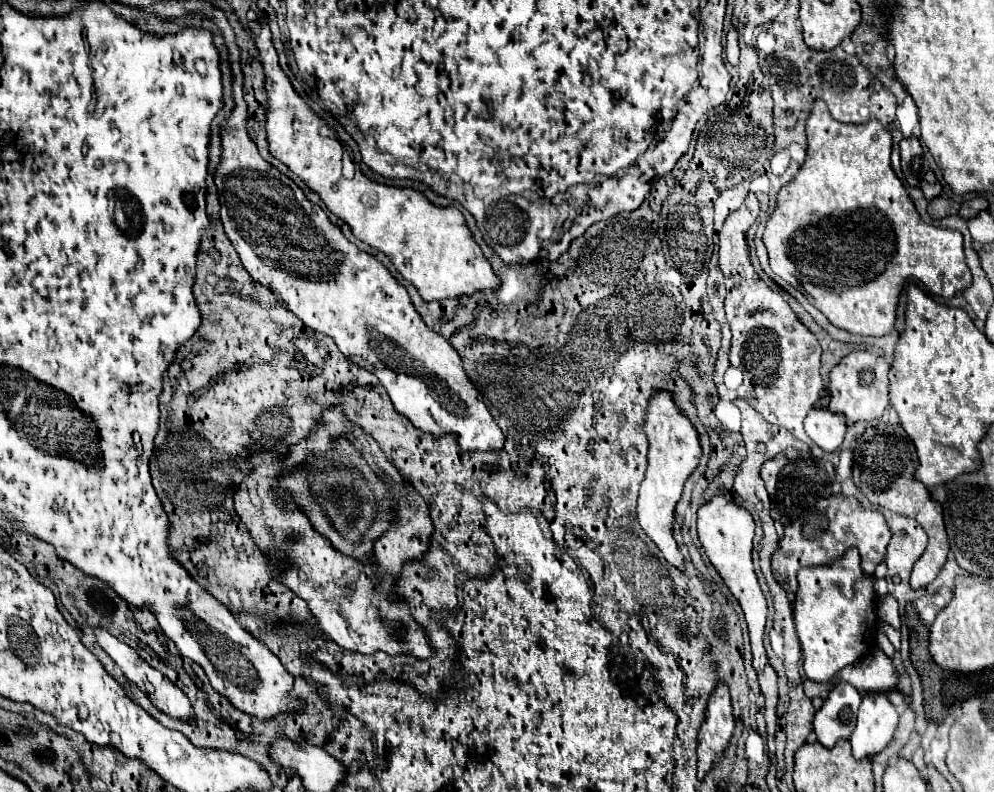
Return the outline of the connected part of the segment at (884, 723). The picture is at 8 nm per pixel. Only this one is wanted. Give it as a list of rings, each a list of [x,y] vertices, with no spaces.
[[[869,692],[867,696],[863,696],[857,724],[849,738],[853,758],[873,758],[881,750],[885,750],[893,738],[897,720],[899,714],[883,692]]]

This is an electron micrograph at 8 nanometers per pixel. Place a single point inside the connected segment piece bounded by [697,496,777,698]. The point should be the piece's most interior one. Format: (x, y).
(725, 529)

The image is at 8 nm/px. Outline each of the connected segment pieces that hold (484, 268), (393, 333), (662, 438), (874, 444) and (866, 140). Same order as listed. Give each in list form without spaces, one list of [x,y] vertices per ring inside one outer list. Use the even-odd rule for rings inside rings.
[[[261,30],[261,40],[257,38],[255,48],[265,72],[265,128],[271,156],[281,160],[307,184],[309,190],[319,194],[329,212],[341,218],[357,240],[389,256],[397,272],[411,282],[427,302],[459,298],[481,288],[499,286],[499,278],[493,274],[491,264],[473,240],[469,228],[465,226],[465,218],[457,208],[437,208],[419,190],[377,184],[361,172],[357,172],[353,180],[345,180],[341,176],[341,144],[319,134],[319,128],[323,128],[325,122],[315,116],[293,90],[289,78],[277,62],[269,30]]]
[[[229,44],[227,50],[229,50],[231,72],[233,72],[233,88],[235,88],[235,90],[233,90],[235,108],[233,108],[233,114],[231,114],[231,118],[233,118],[231,122],[235,122],[235,126],[229,128],[229,130],[227,130],[227,126],[225,126],[225,130],[221,132],[221,162],[219,162],[217,170],[215,170],[213,180],[215,180],[215,188],[217,188],[217,194],[219,194],[219,202],[221,202],[221,222],[223,222],[225,234],[227,234],[227,238],[231,240],[233,248],[237,250],[237,254],[239,254],[239,258],[241,258],[245,270],[253,276],[255,282],[267,286],[267,288],[277,296],[277,300],[279,300],[287,310],[291,310],[297,318],[301,318],[309,328],[319,330],[319,332],[323,332],[323,334],[329,334],[329,336],[335,340],[335,344],[339,346],[339,350],[341,350],[345,356],[361,356],[361,358],[365,360],[365,370],[373,372],[373,374],[381,380],[381,384],[383,384],[383,386],[387,388],[387,392],[389,392],[389,398],[391,398],[395,410],[397,410],[399,414],[403,414],[405,418],[409,418],[409,422],[411,422],[413,426],[417,426],[419,430],[429,432],[429,434],[433,434],[433,436],[437,436],[437,438],[447,436],[447,434],[453,434],[453,436],[457,438],[457,442],[459,442],[459,448],[461,448],[463,452],[475,452],[475,450],[477,450],[477,452],[499,452],[499,450],[503,448],[505,436],[503,436],[501,428],[497,426],[497,422],[493,420],[491,412],[487,410],[487,406],[485,406],[481,394],[477,392],[477,388],[475,388],[473,382],[469,380],[469,376],[467,376],[465,368],[463,368],[463,360],[461,360],[461,356],[457,354],[457,350],[451,346],[451,342],[449,342],[447,338],[439,336],[437,332],[433,332],[433,330],[421,320],[421,316],[419,316],[417,310],[413,308],[413,302],[411,302],[407,290],[405,290],[405,288],[389,274],[389,270],[387,270],[381,262],[377,262],[377,260],[371,258],[369,254],[357,250],[357,246],[353,246],[353,244],[343,236],[343,232],[339,230],[339,226],[335,226],[335,224],[329,222],[329,218],[327,218],[327,214],[321,210],[321,206],[311,204],[311,202],[305,198],[303,190],[301,190],[293,180],[289,180],[287,176],[283,176],[279,170],[275,170],[269,162],[265,162],[265,160],[259,156],[257,146],[253,144],[253,140],[249,138],[249,134],[247,134],[247,130],[245,130],[245,122],[247,122],[247,106],[245,106],[245,100],[243,100],[243,74],[241,74],[241,68],[239,68],[239,48],[237,48],[235,44],[233,44],[233,46]]]
[[[667,390],[655,392],[653,398],[649,400],[645,432],[649,438],[649,454],[647,454],[649,466],[647,466],[645,480],[641,482],[641,490],[639,490],[637,518],[645,534],[659,546],[665,560],[683,570],[685,560],[673,538],[673,520],[675,520],[675,506],[681,500],[683,484],[689,478],[689,474],[697,468],[699,458],[701,458],[699,434],[693,428],[693,424],[677,410],[671,398],[671,392]]]
[[[891,424],[869,426],[859,436],[859,440],[853,448],[853,454],[855,454],[853,480],[855,480],[857,488],[869,498],[869,502],[917,520],[923,526],[923,530],[927,532],[929,544],[927,544],[927,550],[923,552],[923,556],[913,566],[911,586],[917,590],[917,588],[931,584],[947,560],[949,542],[947,542],[943,510],[941,510],[939,502],[931,500],[927,488],[923,484],[919,484],[919,480],[915,480],[915,476],[913,476],[915,468],[919,466],[919,460],[917,460],[917,452],[915,452],[911,438],[899,424],[897,426],[891,426]]]
[[[813,100],[807,124],[805,124],[805,132],[807,132],[807,160],[803,162],[803,166],[799,168],[799,172],[795,174],[795,178],[783,186],[777,194],[777,206],[773,210],[773,214],[767,220],[765,232],[763,232],[763,244],[767,246],[769,252],[769,262],[771,262],[771,270],[781,276],[783,280],[795,284],[795,288],[799,288],[801,292],[805,290],[807,300],[825,314],[825,318],[841,328],[847,330],[851,334],[861,334],[861,336],[883,336],[889,334],[893,330],[893,322],[895,322],[895,308],[897,308],[897,300],[899,300],[899,292],[903,288],[903,282],[907,278],[915,278],[919,280],[927,290],[937,292],[943,298],[953,298],[957,290],[963,290],[971,284],[971,272],[965,264],[965,254],[963,254],[963,236],[957,230],[949,230],[949,228],[937,228],[937,226],[929,226],[921,220],[921,216],[917,214],[913,200],[909,198],[907,190],[903,188],[901,180],[895,176],[891,162],[889,162],[889,154],[891,154],[891,134],[875,120],[865,122],[865,124],[841,124],[835,118],[831,118],[827,104],[823,100]]]

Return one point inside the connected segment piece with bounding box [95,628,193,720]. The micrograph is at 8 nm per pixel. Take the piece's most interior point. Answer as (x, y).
(168, 698)

